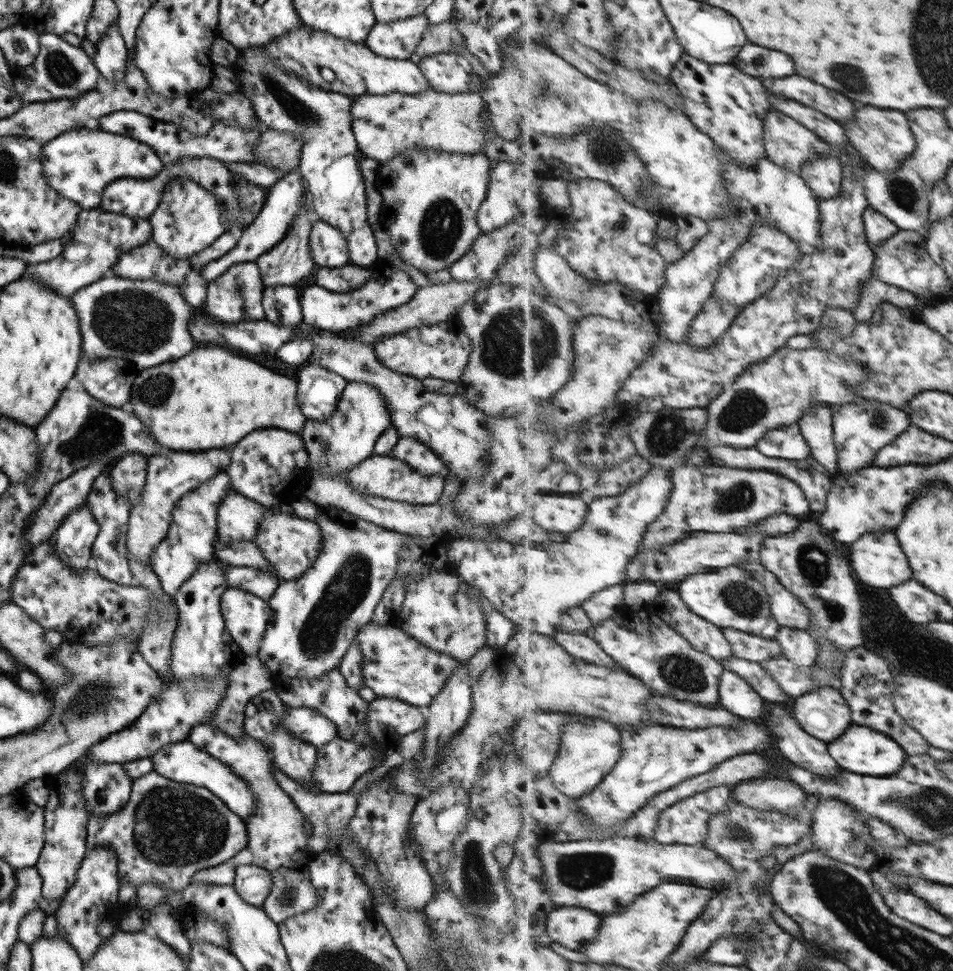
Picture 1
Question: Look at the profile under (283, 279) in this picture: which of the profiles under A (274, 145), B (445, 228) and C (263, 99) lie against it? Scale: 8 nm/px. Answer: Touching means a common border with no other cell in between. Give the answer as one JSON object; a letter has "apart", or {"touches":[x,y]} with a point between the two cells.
{"A":"apart","B":"apart","C":{"touches":[308,196]}}

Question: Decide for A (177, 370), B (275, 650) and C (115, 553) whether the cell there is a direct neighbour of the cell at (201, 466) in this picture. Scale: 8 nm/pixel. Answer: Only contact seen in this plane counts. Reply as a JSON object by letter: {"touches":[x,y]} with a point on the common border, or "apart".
{"A":{"touches":[193,450]},"B":"apart","C":{"touches":[125,534]}}

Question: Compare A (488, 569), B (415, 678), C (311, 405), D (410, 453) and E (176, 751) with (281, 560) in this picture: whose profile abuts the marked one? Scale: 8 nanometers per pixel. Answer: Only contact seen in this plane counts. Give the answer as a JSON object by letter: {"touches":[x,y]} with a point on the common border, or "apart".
{"A":"apart","B":"apart","C":"apart","D":"apart","E":"apart"}

